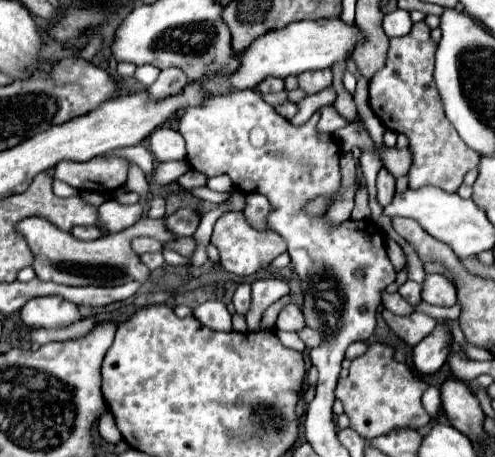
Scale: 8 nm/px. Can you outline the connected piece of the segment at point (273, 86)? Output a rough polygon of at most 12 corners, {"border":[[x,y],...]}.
{"border":[[275,76],[259,82],[261,92],[281,92],[283,80]]}

